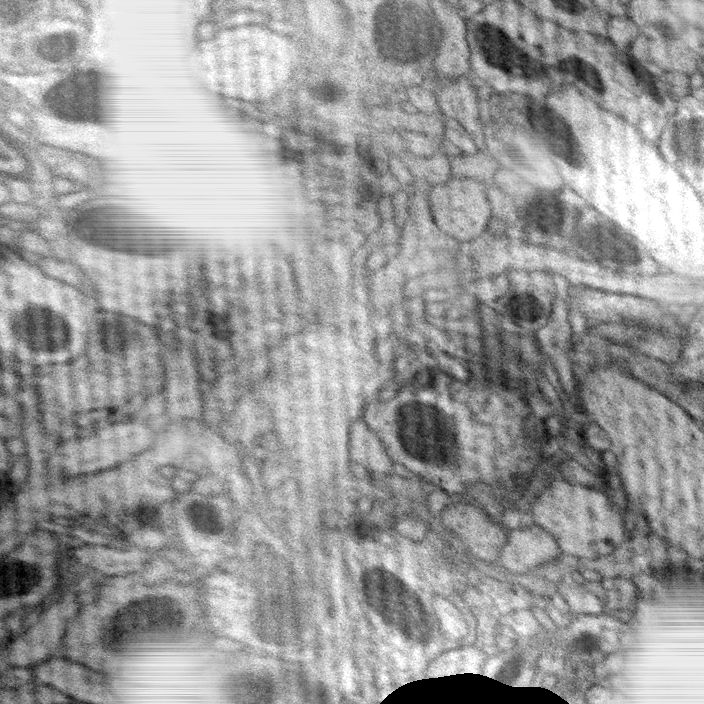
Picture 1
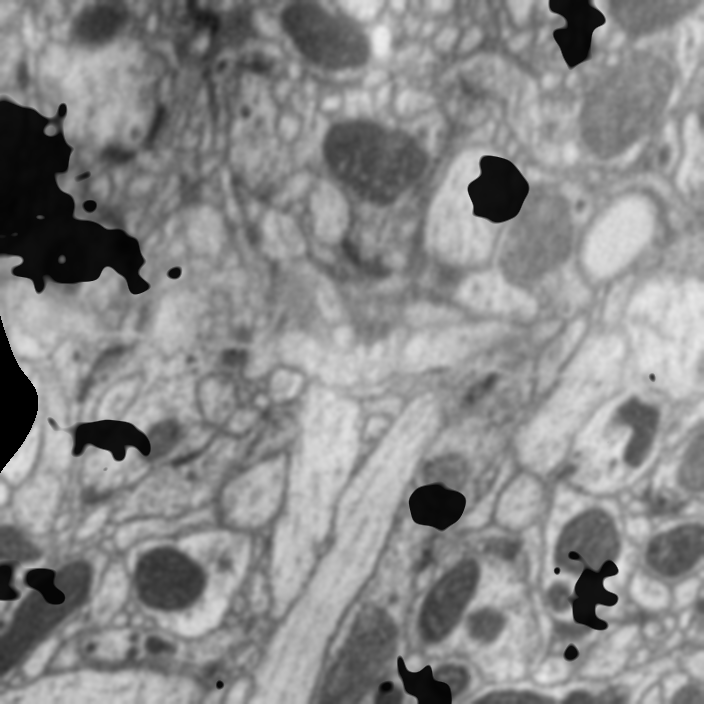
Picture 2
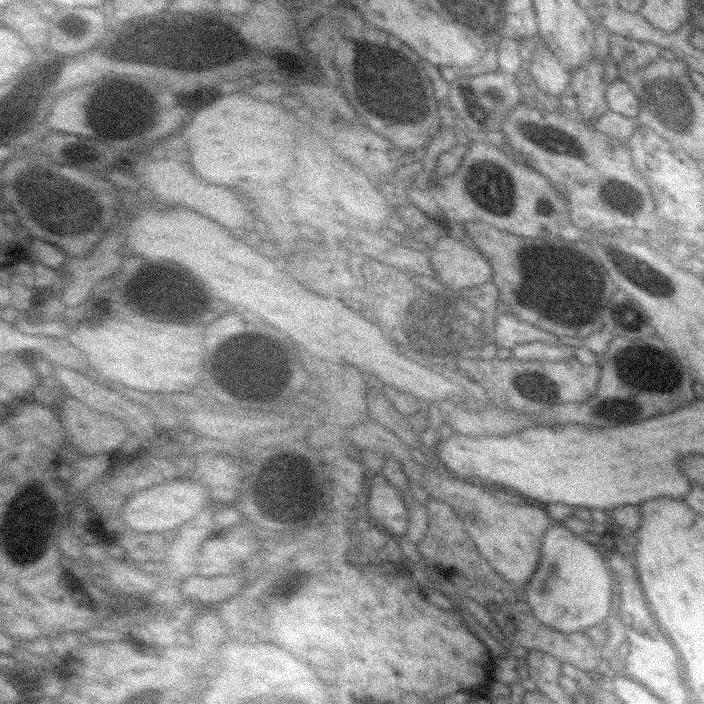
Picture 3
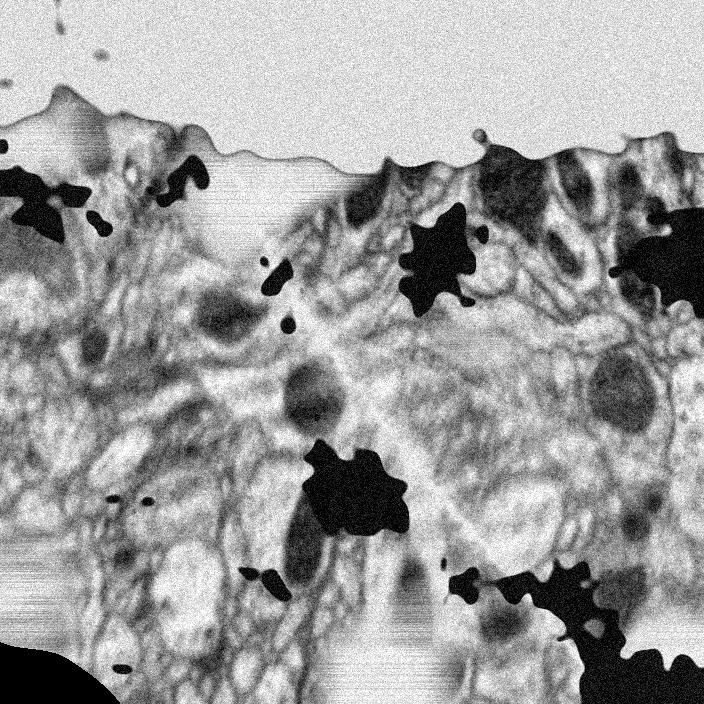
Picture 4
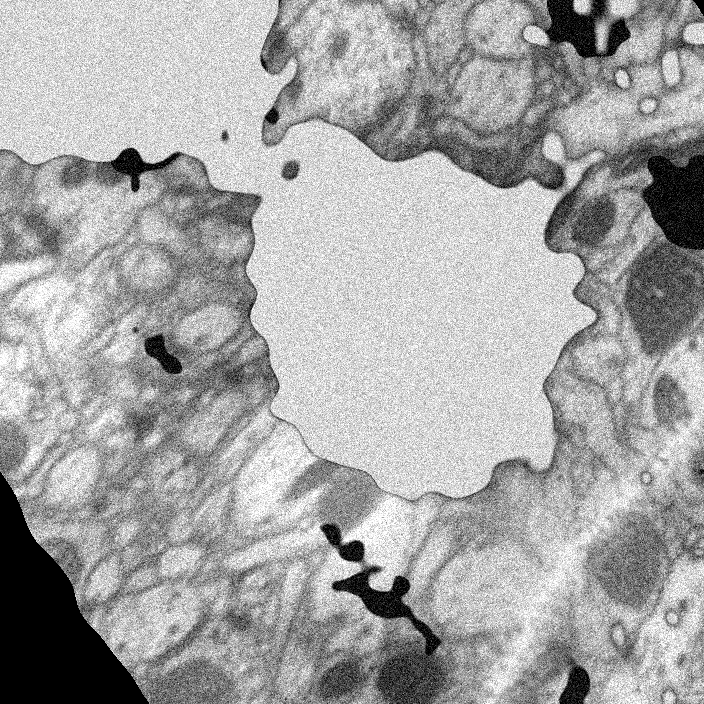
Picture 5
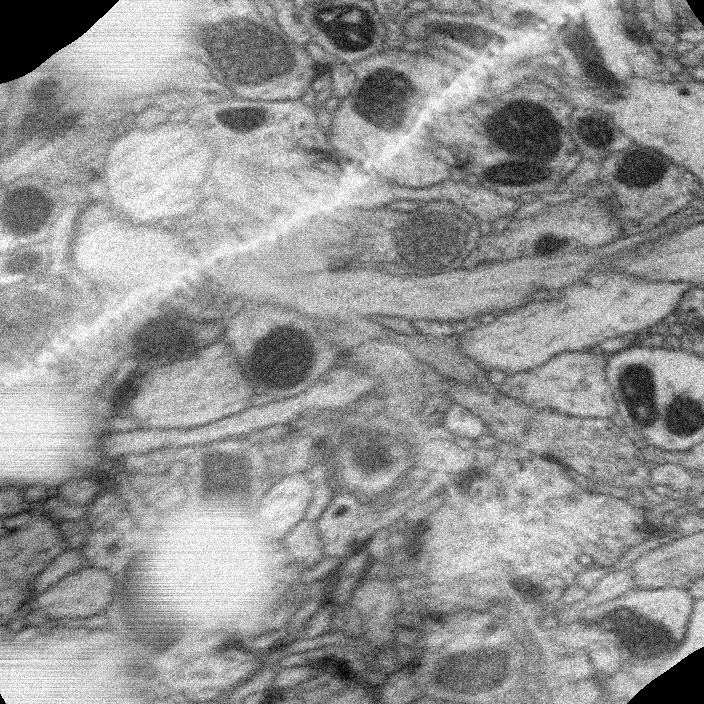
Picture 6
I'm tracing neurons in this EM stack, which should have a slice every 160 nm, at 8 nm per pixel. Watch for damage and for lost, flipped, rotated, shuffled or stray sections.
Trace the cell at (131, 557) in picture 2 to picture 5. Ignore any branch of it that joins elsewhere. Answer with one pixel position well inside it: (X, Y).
(503, 24)

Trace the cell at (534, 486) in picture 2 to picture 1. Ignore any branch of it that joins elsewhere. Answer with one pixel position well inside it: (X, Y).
(462, 207)

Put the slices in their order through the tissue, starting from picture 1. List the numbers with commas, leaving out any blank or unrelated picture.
1, 4, 5, 3, 6, 2

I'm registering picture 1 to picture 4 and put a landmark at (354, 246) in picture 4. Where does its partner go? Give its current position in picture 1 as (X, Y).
(430, 330)

